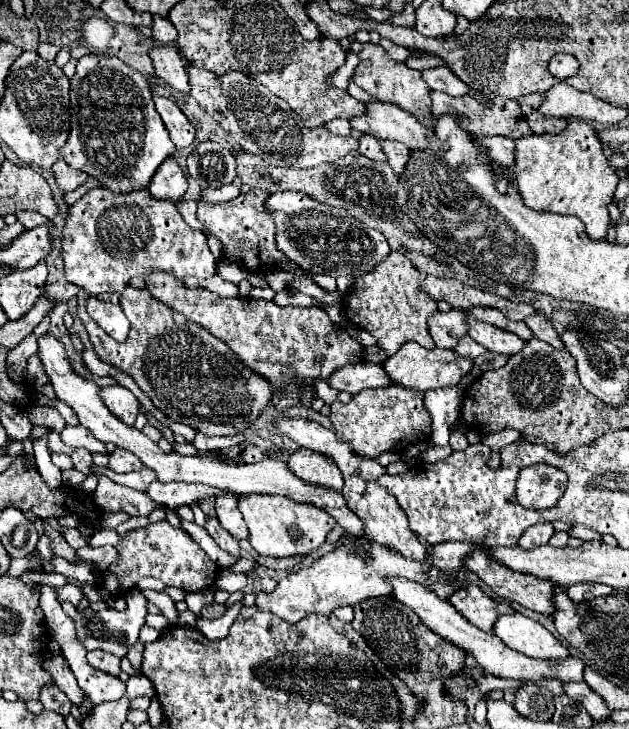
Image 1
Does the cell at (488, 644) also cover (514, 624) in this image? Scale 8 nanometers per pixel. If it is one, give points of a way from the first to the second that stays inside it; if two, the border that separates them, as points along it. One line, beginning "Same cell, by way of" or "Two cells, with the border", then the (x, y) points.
Two cells, with the border (493, 633), (512, 650), (517, 650), (519, 653), (526, 654), (526, 656), (531, 656), (532, 658), (555, 660), (567, 658), (570, 654)

